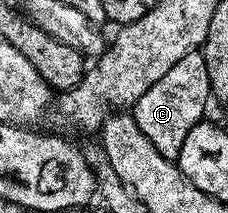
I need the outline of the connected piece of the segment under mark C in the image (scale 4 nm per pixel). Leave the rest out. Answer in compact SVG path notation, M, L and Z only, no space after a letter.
M201 51L190 52L156 86L149 88L132 106L132 115L136 126L144 130L144 138L164 154L164 158L177 161L180 146L184 146L184 138L188 138L188 130L196 126L207 115L206 103L211 103L210 83L208 82L208 66L204 66Z

